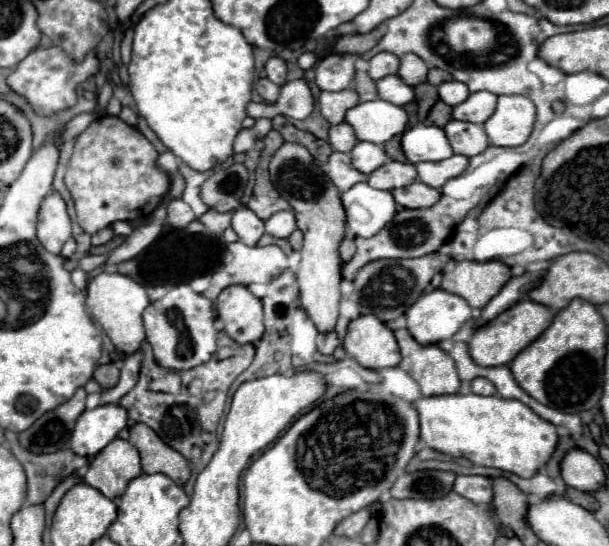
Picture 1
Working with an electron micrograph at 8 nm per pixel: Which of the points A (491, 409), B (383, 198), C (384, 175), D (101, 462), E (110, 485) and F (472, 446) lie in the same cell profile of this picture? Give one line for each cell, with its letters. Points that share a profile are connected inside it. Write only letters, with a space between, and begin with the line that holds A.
A F
B
C
D E

